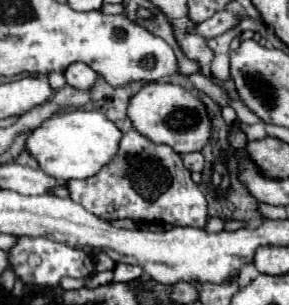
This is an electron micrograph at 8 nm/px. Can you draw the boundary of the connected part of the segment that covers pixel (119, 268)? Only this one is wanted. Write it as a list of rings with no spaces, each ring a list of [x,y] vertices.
[[[117,264],[115,266],[115,278],[113,280],[117,280],[117,282],[121,282],[121,280],[137,280],[137,278],[141,278],[143,276],[143,272],[141,272],[141,268],[137,268],[137,266],[131,266],[131,264]]]

